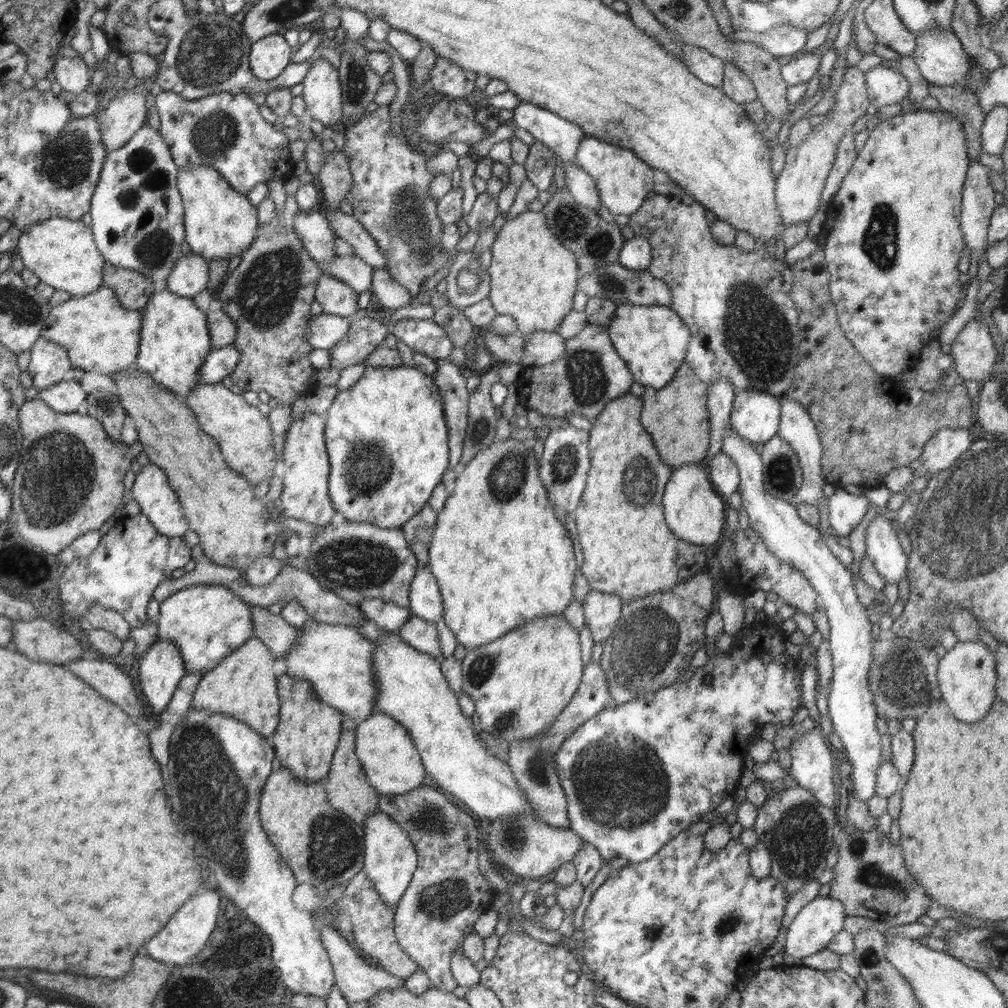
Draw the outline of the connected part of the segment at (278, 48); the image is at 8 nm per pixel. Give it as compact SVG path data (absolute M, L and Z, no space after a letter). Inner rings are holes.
M279 32L269 34L251 44L249 66L258 80L277 80L285 68L291 64L292 47Z

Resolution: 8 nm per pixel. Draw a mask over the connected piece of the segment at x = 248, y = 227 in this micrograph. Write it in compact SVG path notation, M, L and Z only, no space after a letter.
M190 166L177 174L177 187L184 204L185 239L191 253L206 260L231 259L251 246L260 222L257 208L247 197L233 190L223 176L209 166Z

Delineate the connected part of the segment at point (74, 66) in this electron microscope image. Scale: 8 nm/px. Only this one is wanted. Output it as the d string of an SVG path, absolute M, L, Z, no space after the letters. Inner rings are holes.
M61 57L57 59L53 71L56 82L66 92L78 96L92 90L92 71L89 70L80 57Z

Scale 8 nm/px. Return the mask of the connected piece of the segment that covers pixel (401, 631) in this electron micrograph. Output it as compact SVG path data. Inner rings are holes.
M410 612L410 619L397 630L397 633L408 646L415 648L418 652L442 659L435 622L428 622Z

